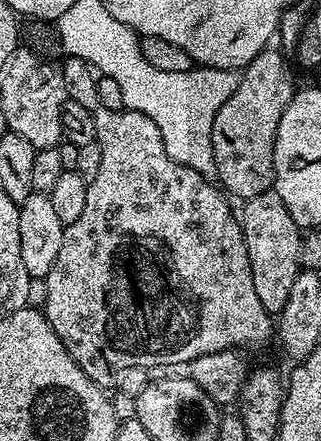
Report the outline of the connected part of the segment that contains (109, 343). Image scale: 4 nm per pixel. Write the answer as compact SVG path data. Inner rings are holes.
M66 57L64 61L65 67L59 70L59 78L63 83L64 93L67 95L68 101L78 102L92 108L95 132L97 133L95 141L103 148L103 157L95 180L88 182L87 201L83 207L83 213L80 214L79 220L75 220L69 226L66 226L63 232L63 244L59 244L59 256L55 256L55 264L51 264L51 272L47 272L43 279L43 285L45 285L43 313L53 326L53 331L61 339L68 339L69 326L78 322L81 326L74 328L74 340L81 342L86 338L87 341L94 342L101 349L106 364L117 370L131 368L132 366L154 368L153 366L159 365L161 362L161 330L173 330L173 339L170 340L169 346L175 353L185 354L184 356L210 354L220 350L242 348L241 346L249 346L252 342L267 341L268 338L271 338L271 315L265 311L263 304L259 304L259 296L255 292L255 280L251 280L251 268L247 260L247 248L243 240L241 223L235 217L234 211L233 214L229 211L229 206L225 203L226 195L212 181L209 183L210 179L206 175L201 174L198 170L192 170L189 166L184 166L182 162L176 162L169 155L155 120L151 120L146 114L141 114L138 110L128 108L112 110L111 108L98 106L97 87L94 79L92 77L89 79L91 70L83 59Z

